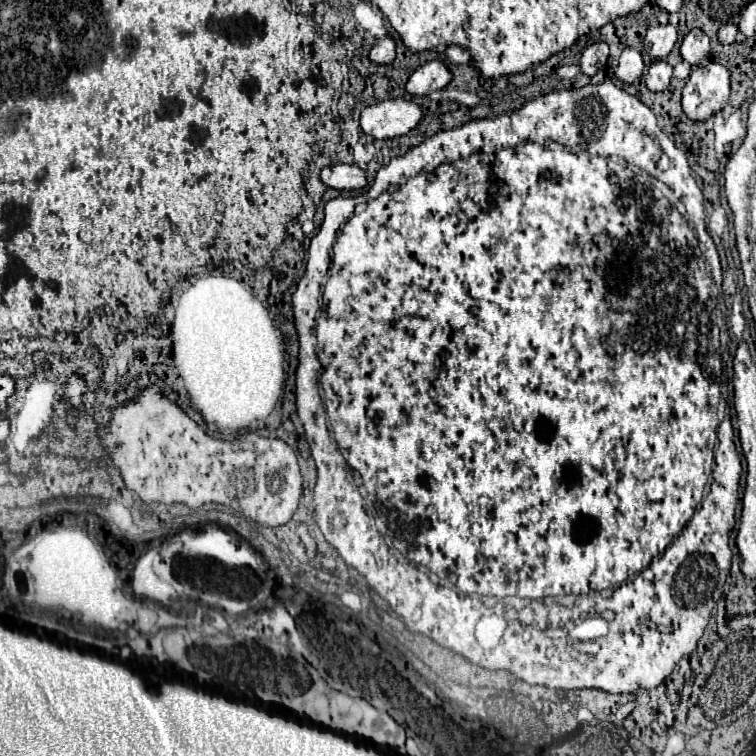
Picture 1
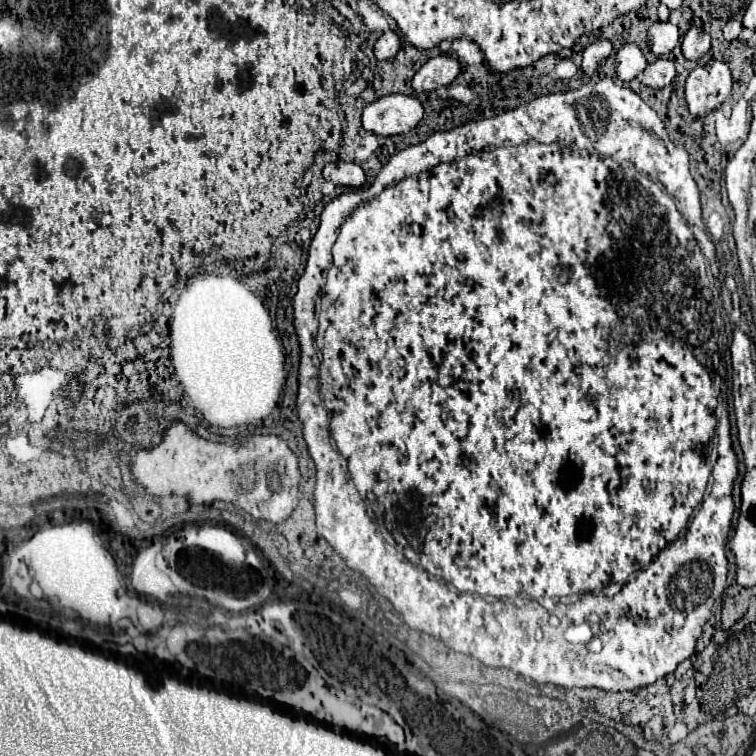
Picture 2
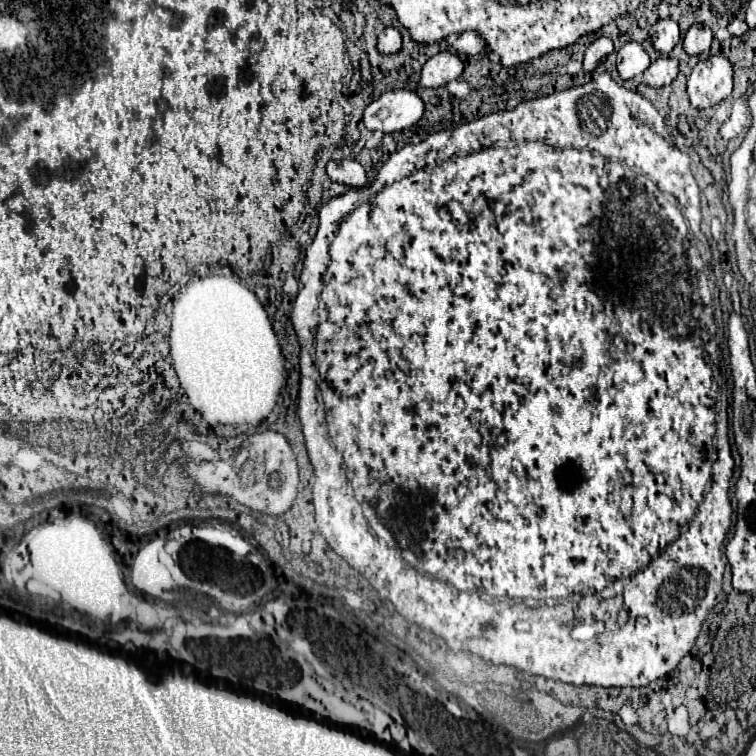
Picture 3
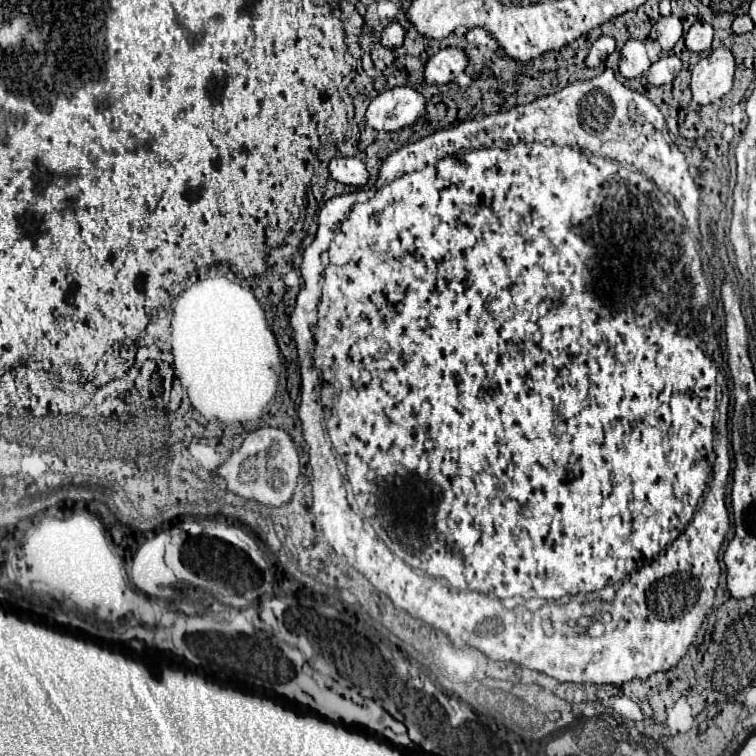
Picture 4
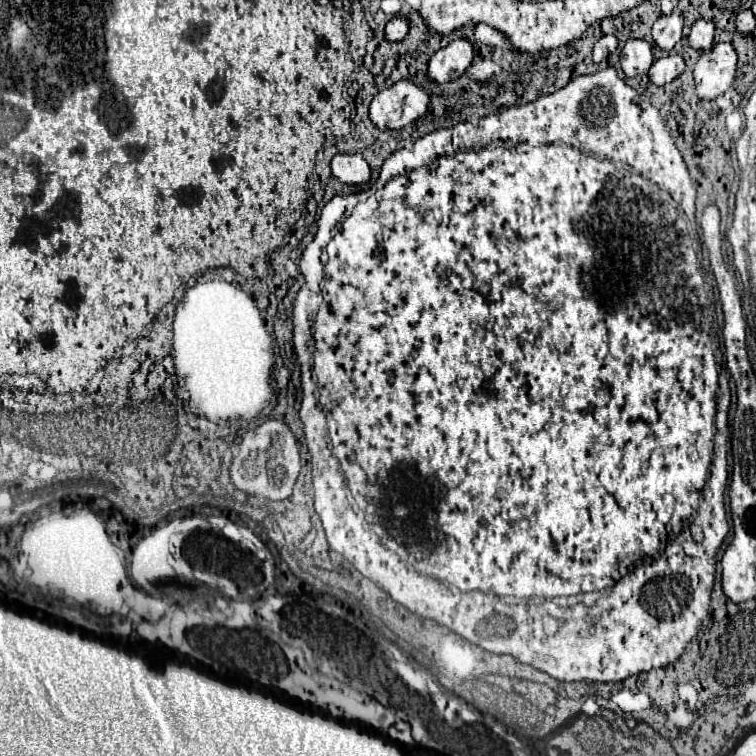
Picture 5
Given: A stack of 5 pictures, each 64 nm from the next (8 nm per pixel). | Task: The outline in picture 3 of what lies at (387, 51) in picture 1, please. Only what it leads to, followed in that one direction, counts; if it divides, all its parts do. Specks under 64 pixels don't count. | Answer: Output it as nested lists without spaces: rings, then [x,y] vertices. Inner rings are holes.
[[[388,26],[384,28],[384,32],[378,36],[378,50],[384,54],[394,54],[402,48],[402,36],[398,32],[398,28]]]

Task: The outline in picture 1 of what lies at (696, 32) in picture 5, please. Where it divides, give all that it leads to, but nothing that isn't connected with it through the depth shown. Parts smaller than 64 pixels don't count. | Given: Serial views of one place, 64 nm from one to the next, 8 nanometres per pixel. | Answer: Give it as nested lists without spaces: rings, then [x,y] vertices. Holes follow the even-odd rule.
[[[690,30],[680,46],[680,54],[688,64],[700,64],[704,58],[708,58],[710,52],[710,40],[702,30]]]

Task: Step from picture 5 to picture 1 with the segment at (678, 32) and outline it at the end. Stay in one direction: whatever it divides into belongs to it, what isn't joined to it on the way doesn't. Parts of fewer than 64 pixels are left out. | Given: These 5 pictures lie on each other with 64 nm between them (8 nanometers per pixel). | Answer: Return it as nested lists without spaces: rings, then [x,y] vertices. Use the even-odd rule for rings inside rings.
[[[656,24],[656,26],[648,28],[648,34],[644,38],[644,48],[648,50],[648,54],[652,58],[664,60],[672,52],[676,38],[678,38],[678,34],[672,24]]]

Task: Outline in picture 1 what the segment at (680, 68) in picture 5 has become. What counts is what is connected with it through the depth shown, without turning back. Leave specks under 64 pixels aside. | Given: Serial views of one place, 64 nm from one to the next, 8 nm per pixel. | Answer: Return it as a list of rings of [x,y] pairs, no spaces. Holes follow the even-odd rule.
[[[656,60],[648,70],[646,70],[646,86],[652,90],[652,92],[662,92],[670,86],[670,80],[672,80],[672,66],[664,60]]]

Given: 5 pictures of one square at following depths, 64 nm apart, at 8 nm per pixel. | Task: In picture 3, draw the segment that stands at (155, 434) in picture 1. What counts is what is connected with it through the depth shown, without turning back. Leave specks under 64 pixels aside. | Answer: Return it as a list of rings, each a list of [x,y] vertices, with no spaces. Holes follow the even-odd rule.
[[[260,432],[252,434],[244,440],[244,444],[238,450],[238,456],[232,456],[230,460],[218,460],[218,462],[202,462],[196,464],[192,462],[184,452],[182,446],[174,444],[170,446],[168,454],[162,458],[162,462],[156,466],[160,474],[164,474],[166,464],[172,462],[174,458],[182,456],[186,460],[186,472],[188,476],[204,490],[204,492],[222,492],[226,496],[232,496],[236,502],[252,508],[254,512],[264,512],[272,516],[284,514],[294,498],[296,498],[296,488],[298,488],[298,464],[296,464],[296,454],[292,446],[288,444],[286,436],[280,432]]]

